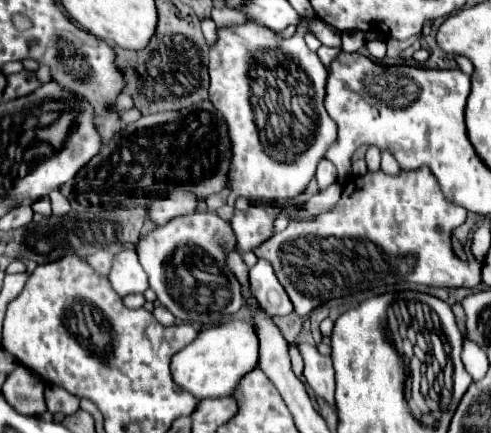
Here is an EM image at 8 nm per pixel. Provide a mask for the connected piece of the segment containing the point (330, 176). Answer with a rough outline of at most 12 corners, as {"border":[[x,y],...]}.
{"border":[[326,159],[318,163],[316,181],[320,189],[336,181],[336,169]]}

